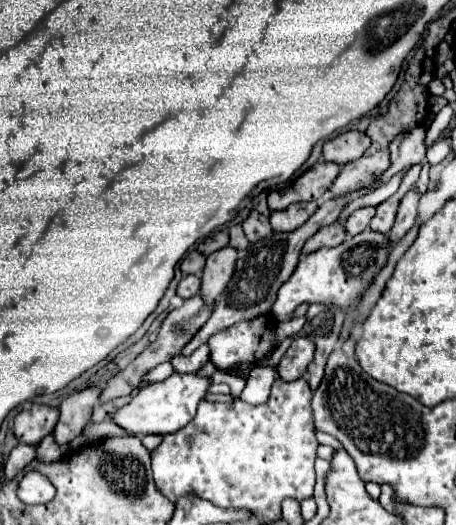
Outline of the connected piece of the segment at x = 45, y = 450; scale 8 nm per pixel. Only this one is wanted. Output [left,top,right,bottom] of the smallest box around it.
[37,436,69,462]

